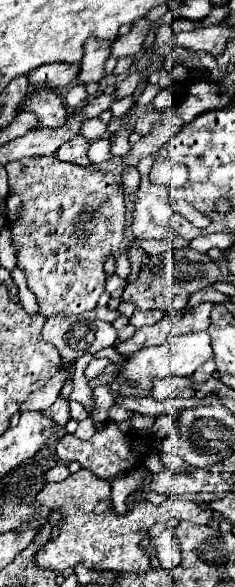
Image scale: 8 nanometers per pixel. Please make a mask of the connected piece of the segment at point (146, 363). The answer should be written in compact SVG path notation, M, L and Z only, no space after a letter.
M194 332L194 334L184 334L184 336L170 336L164 344L160 346L150 346L144 350L138 350L132 354L126 362L116 380L110 384L110 390L114 394L120 394L122 382L132 382L136 386L138 396L150 396L152 394L152 380L156 378L166 378L166 376L192 376L200 364L204 364L212 356L210 348L210 336L208 332Z

